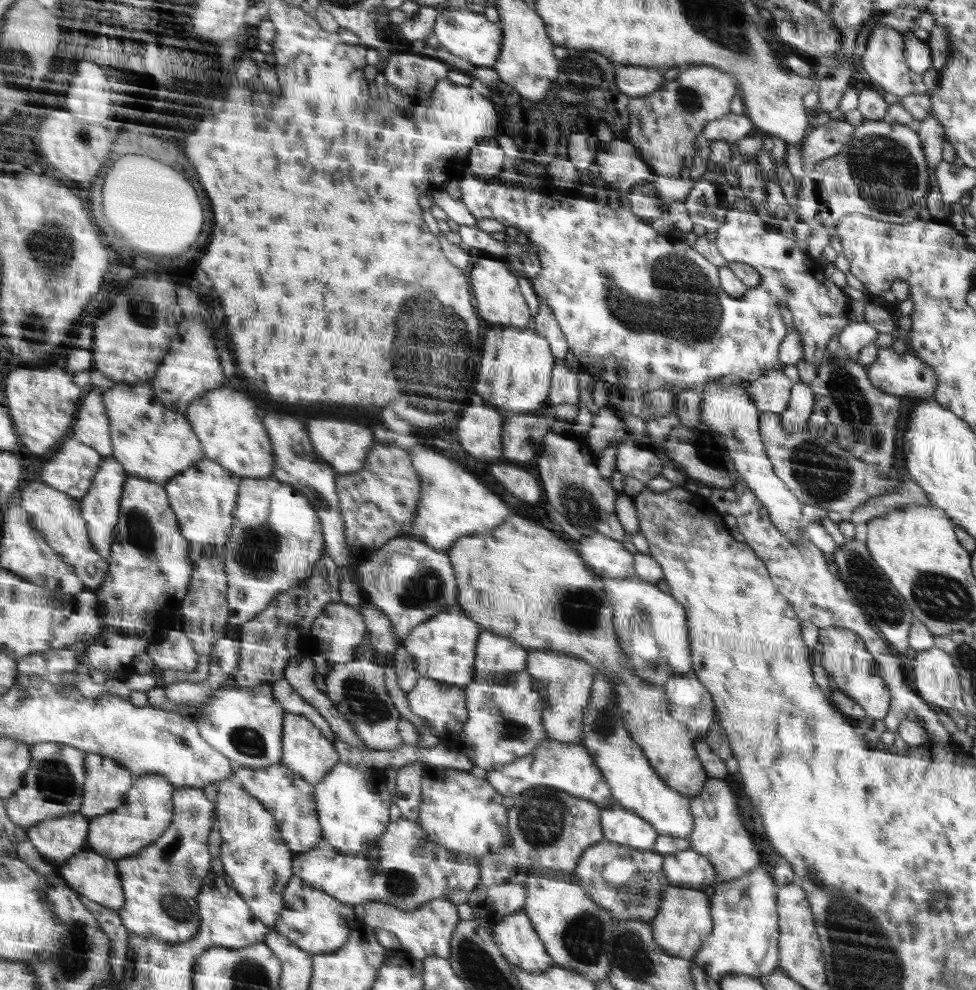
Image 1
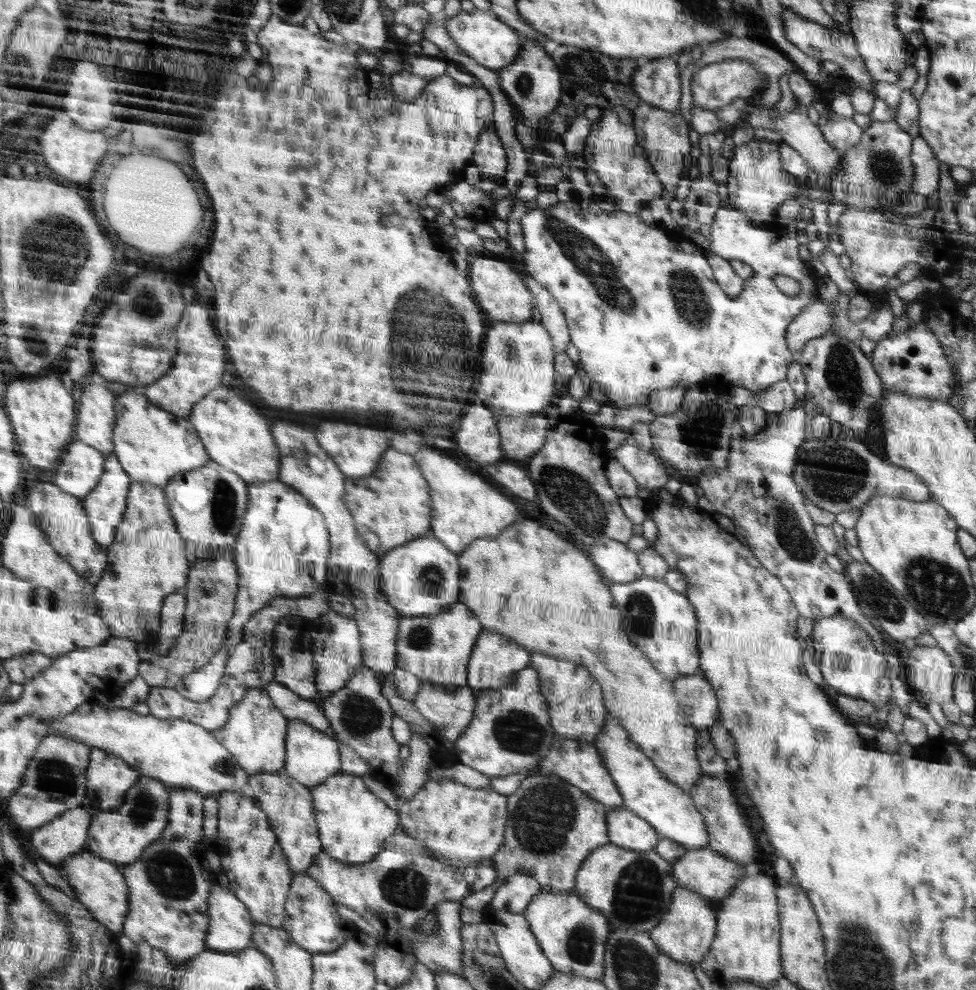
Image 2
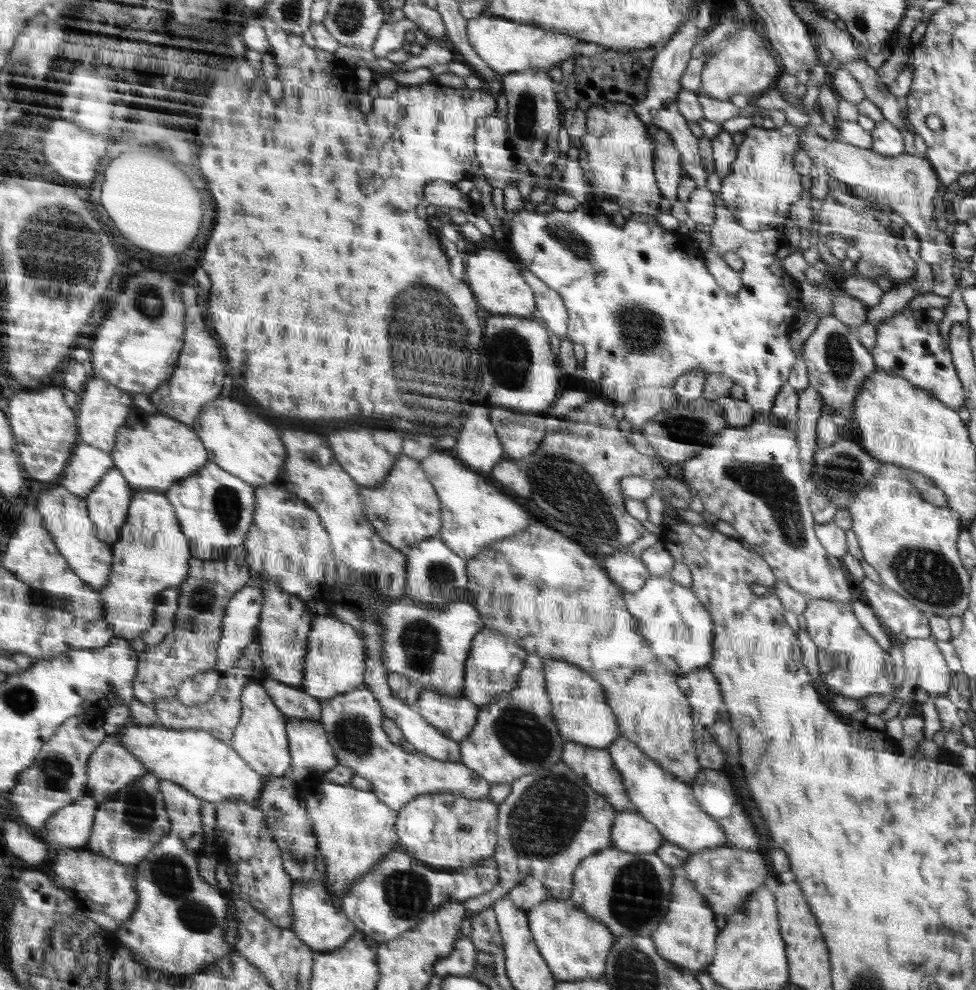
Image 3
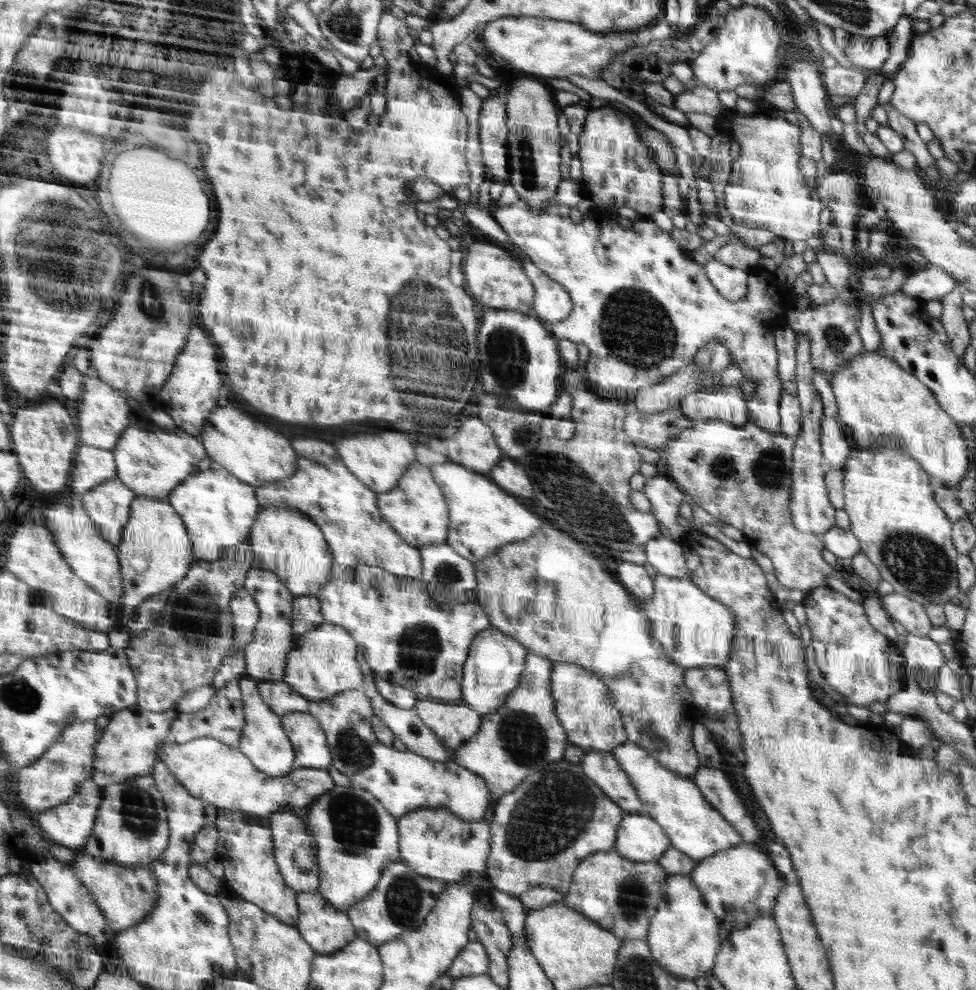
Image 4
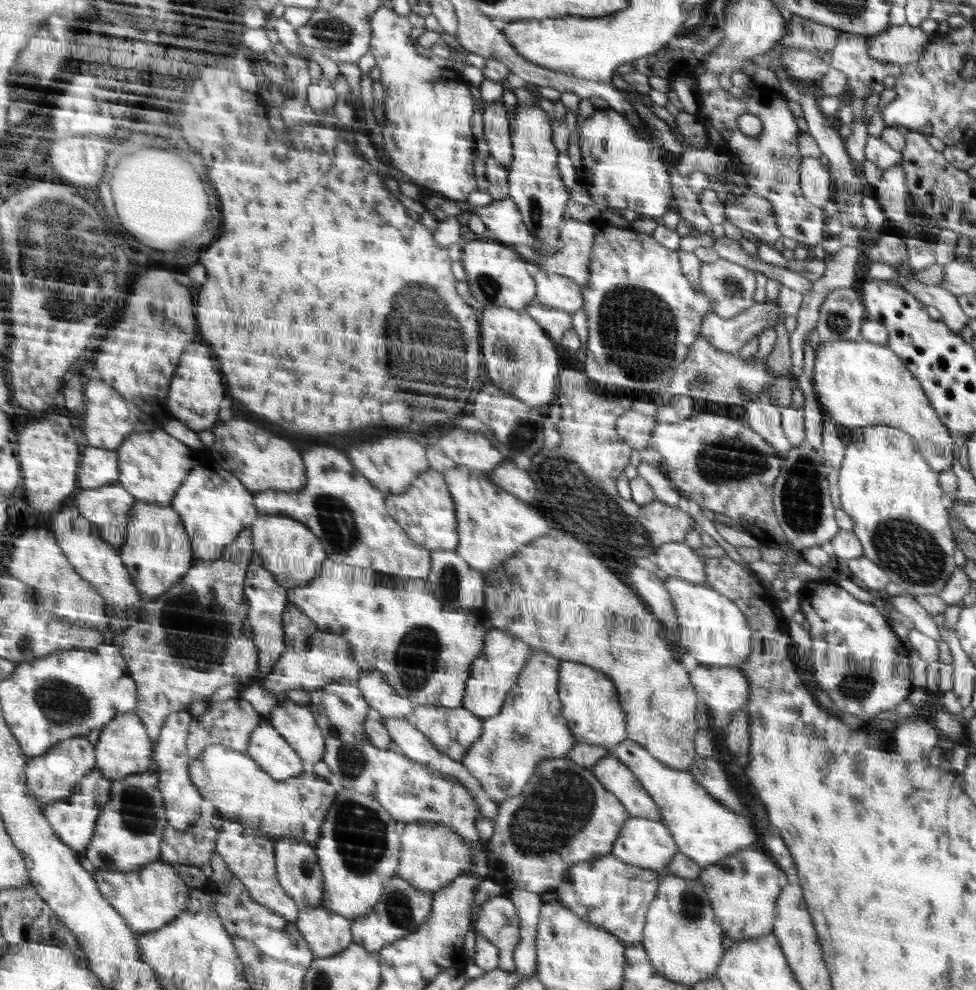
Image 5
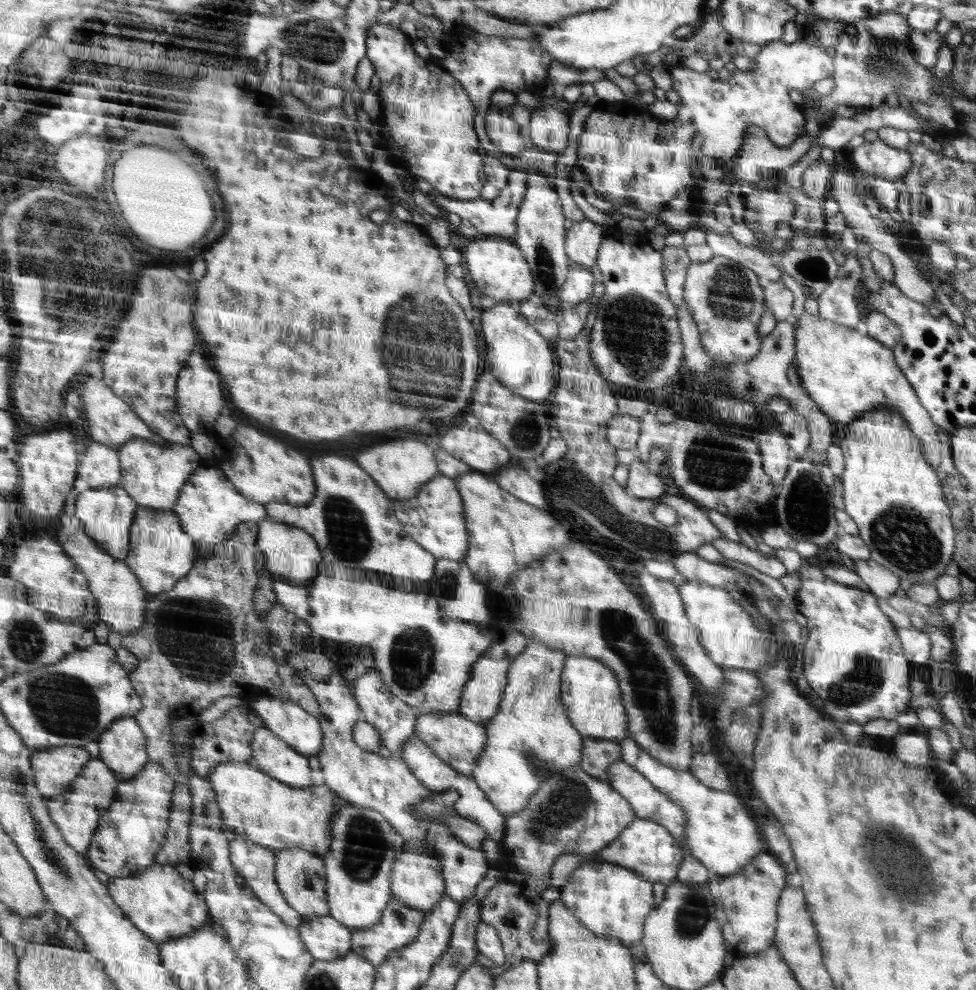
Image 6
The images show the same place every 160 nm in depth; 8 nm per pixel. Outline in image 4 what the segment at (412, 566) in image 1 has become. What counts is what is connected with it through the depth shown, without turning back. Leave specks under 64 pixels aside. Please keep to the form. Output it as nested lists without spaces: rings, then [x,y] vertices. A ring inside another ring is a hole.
[[[428,544],[419,547],[423,560],[423,575],[420,578],[425,582],[429,595],[446,606],[452,604],[464,604],[476,602],[474,588],[478,586],[478,578],[475,576],[474,564],[467,557],[460,556],[452,545]]]

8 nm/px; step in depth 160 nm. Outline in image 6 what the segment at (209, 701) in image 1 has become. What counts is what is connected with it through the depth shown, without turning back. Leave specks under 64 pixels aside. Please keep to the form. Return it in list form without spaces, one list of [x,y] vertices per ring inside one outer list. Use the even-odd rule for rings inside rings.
[[[259,728],[251,747],[254,749],[253,764],[267,776],[292,788],[306,788],[313,784],[308,757],[276,736],[271,729]]]

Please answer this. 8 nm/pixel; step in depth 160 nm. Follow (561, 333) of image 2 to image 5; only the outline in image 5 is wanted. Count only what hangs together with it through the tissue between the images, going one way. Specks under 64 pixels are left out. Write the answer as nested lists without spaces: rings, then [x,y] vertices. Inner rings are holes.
[[[542,269],[534,270],[533,275],[538,285],[538,304],[573,315],[585,303],[582,288],[575,280],[564,275],[548,274]]]

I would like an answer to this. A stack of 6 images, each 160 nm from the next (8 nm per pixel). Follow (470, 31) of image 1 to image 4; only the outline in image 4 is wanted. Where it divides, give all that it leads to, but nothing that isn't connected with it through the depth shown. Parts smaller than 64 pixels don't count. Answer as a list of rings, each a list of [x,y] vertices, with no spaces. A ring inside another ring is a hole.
[[[503,17],[479,29],[484,48],[515,73],[530,73],[539,78],[562,79],[579,74],[592,80],[600,79],[603,68],[617,55],[632,48],[637,32],[590,32],[578,24],[542,20],[540,17]]]

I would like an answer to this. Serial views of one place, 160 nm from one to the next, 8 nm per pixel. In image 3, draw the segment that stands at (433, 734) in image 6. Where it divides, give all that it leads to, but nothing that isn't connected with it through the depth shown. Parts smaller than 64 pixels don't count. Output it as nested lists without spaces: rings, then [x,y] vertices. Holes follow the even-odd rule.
[[[423,690],[415,706],[428,724],[457,743],[467,738],[479,718],[480,706],[464,695],[440,696],[436,691]]]

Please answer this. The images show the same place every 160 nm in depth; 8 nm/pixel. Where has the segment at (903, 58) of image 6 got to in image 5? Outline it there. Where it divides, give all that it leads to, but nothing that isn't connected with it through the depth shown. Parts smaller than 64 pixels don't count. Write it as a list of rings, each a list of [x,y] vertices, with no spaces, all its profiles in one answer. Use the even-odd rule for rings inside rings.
[[[847,31],[839,32],[830,68],[841,71],[850,83],[853,99],[870,97],[870,85],[891,82],[902,76],[902,66],[880,62],[868,53],[870,38]]]

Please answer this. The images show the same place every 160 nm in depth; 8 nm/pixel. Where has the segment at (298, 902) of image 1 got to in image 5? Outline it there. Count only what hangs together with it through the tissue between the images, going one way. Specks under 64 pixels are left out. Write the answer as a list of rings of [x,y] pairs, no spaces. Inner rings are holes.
[[[302,906],[296,924],[316,958],[339,954],[354,942],[352,921],[322,906]]]

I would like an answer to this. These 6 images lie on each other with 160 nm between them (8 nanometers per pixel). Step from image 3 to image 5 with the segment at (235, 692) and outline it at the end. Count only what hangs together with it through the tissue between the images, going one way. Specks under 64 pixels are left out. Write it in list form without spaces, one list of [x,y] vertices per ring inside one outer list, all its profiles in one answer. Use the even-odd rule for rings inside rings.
[[[239,696],[225,701],[211,702],[203,715],[191,719],[190,734],[187,736],[187,751],[191,760],[196,760],[211,744],[222,744],[226,748],[246,753],[251,734],[259,726],[262,717],[249,701]]]

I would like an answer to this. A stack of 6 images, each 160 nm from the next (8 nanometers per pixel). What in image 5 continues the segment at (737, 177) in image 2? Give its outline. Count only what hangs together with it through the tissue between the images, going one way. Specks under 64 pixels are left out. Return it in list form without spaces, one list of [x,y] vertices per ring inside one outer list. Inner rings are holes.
[[[757,85],[745,90],[744,96],[741,98],[734,97],[728,91],[722,89],[722,87],[716,88],[712,92],[706,92],[706,94],[699,94],[697,86],[695,90],[697,96],[699,96],[700,103],[697,115],[703,124],[707,145],[714,145],[718,152],[725,152],[739,159],[741,168],[738,172],[747,181],[748,193],[756,193],[763,196],[771,204],[777,225],[783,236],[796,240],[802,246],[809,248],[818,244],[820,240],[826,237],[826,233],[824,233],[825,213],[823,207],[816,206],[809,200],[806,200],[801,191],[799,168],[803,159],[800,157],[798,137],[802,132],[796,125],[796,117],[788,106],[786,98],[780,92],[771,92]],[[746,113],[756,115],[761,120],[762,129],[758,138],[750,138],[738,130],[738,120],[740,116]]]

